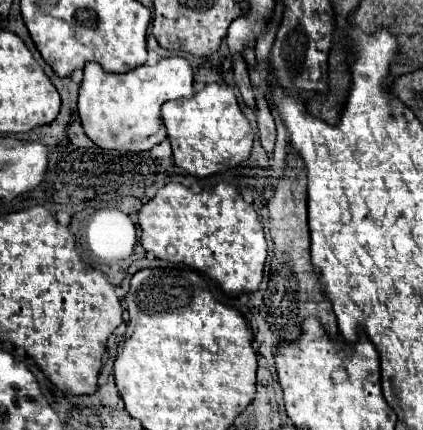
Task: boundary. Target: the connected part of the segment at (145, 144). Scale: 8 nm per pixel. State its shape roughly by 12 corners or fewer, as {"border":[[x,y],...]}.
{"border":[[185,58],[83,68],[79,116],[103,150],[167,138],[159,108],[193,96]]}

